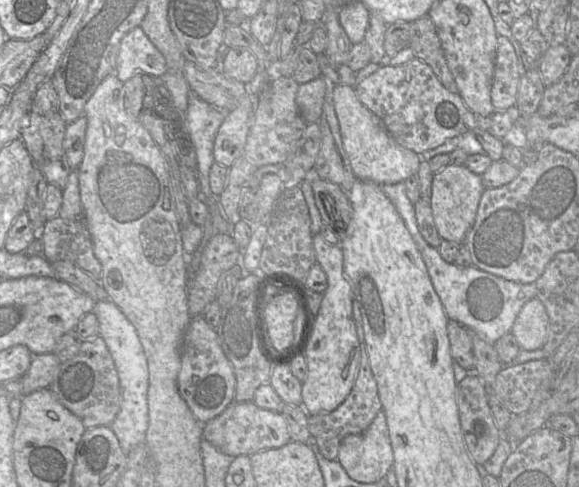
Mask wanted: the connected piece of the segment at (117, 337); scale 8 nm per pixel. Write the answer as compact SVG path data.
M111 300L95 302L92 313L98 319L99 336L105 341L112 356L120 383L120 409L109 426L116 435L121 448L128 453L134 446L145 443L149 424L147 359L135 327L114 302Z

